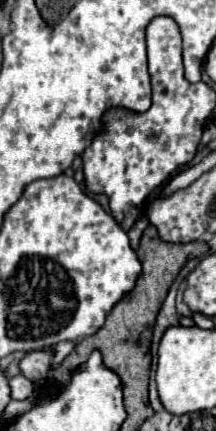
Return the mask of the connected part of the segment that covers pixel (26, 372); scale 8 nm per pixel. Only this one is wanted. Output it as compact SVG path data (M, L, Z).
M31 352L21 360L21 372L25 378L29 378L31 382L43 380L47 378L49 366L51 366L51 358L53 352Z

